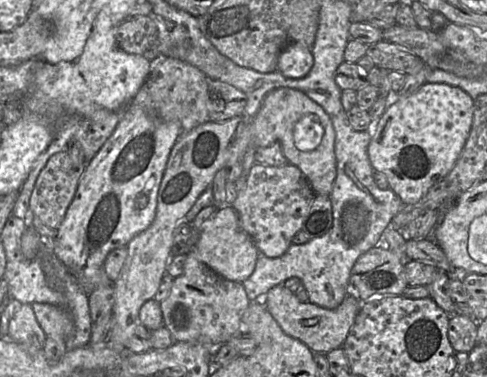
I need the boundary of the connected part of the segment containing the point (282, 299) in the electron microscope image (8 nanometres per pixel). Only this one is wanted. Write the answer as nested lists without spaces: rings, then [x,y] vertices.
[[[283,284],[271,288],[262,300],[287,335],[299,339],[313,352],[323,354],[343,346],[362,304],[355,293],[349,293],[338,307],[326,309],[311,302],[301,302],[295,293],[288,290]]]

